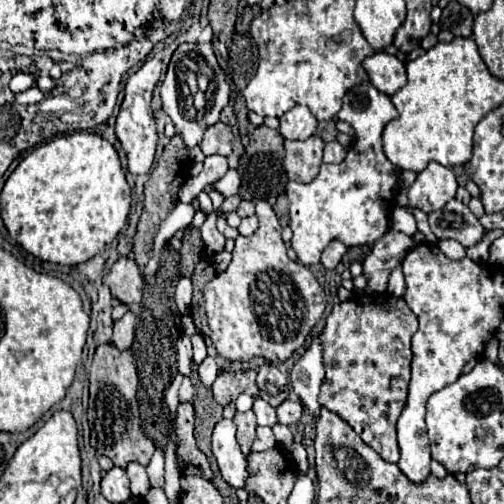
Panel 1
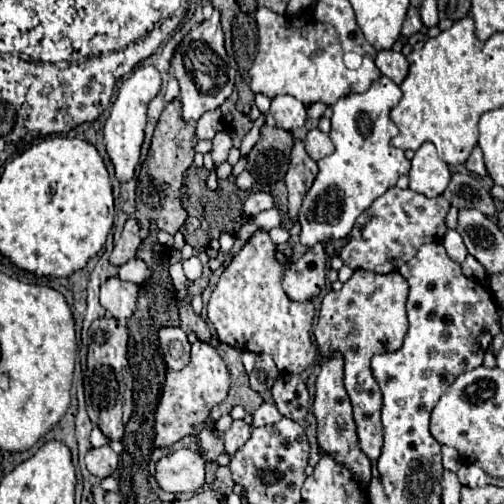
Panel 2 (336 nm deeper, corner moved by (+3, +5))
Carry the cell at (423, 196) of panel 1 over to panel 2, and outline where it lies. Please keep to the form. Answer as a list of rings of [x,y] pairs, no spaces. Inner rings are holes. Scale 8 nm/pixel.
[[[425,142],[413,156],[411,170],[407,176],[411,190],[425,194],[427,198],[435,198],[443,194],[452,174],[449,172],[449,166],[437,156],[435,146],[431,142]]]

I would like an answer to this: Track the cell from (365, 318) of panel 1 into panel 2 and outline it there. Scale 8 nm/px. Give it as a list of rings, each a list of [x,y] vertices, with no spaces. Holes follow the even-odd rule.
[[[355,270],[353,276],[343,284],[343,288],[339,292],[329,292],[323,298],[323,304],[319,310],[319,320],[315,326],[315,342],[317,342],[323,358],[327,358],[329,352],[333,352],[333,350],[339,350],[345,356],[345,388],[347,388],[347,394],[349,394],[351,406],[353,406],[359,448],[373,462],[381,456],[383,428],[381,428],[381,390],[371,374],[369,362],[371,362],[371,356],[375,356],[375,354],[385,354],[385,352],[393,352],[393,350],[401,348],[405,332],[409,328],[407,314],[405,314],[407,292],[409,292],[409,284],[399,272],[373,274],[367,270]]]

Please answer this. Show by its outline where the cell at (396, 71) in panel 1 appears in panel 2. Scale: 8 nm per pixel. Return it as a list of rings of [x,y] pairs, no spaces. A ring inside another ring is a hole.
[[[383,50],[377,54],[377,68],[381,70],[383,76],[391,78],[395,84],[401,84],[407,76],[409,62],[401,52],[395,50]]]

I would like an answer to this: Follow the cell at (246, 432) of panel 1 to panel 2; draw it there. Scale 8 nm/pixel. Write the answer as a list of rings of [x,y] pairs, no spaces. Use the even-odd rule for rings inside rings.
[[[235,420],[231,424],[231,428],[223,434],[223,440],[225,440],[225,452],[229,456],[233,456],[247,440],[249,440],[249,434],[251,434],[251,426],[245,422],[245,420]]]

